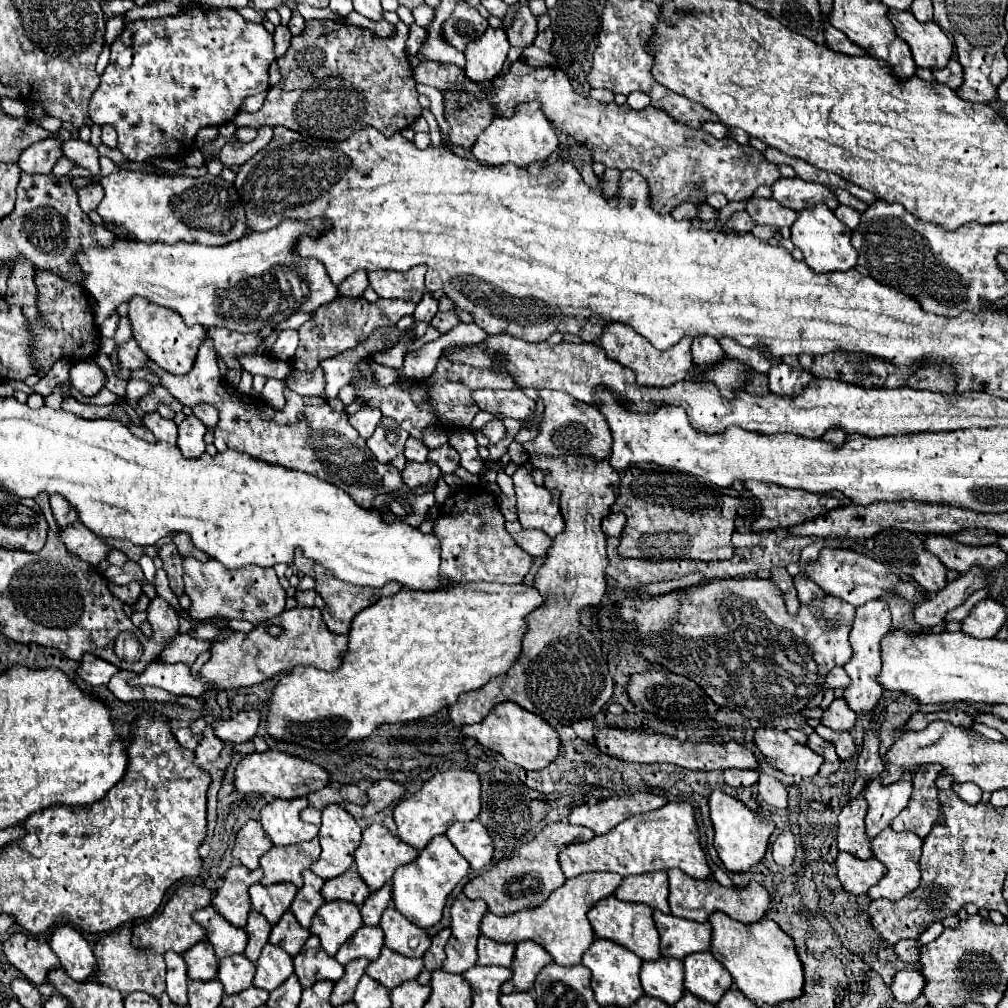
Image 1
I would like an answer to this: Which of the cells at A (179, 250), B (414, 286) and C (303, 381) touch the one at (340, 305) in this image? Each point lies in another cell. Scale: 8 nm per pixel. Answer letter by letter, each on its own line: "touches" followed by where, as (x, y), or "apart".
A: touches (326, 303)
B: touches (398, 298)
C: touches (305, 372)

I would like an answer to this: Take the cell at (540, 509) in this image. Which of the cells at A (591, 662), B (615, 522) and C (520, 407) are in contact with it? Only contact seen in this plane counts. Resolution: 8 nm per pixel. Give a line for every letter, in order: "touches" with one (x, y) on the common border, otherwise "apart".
A: touches (559, 508)
B: apart
C: apart

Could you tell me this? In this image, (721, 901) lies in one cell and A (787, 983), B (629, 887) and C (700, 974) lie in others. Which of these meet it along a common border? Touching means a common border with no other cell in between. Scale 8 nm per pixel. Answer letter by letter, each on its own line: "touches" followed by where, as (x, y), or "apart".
A: touches (735, 919)
B: touches (668, 892)
C: apart

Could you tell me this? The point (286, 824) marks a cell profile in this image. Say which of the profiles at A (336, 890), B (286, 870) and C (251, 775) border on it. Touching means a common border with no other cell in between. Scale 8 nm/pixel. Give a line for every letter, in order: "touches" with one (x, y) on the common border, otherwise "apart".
A: apart
B: touches (295, 843)
C: touches (288, 798)

